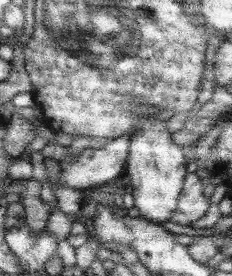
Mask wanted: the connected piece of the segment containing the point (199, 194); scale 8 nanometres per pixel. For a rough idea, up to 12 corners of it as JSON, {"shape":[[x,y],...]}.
{"shape":[[188,174],[184,196],[170,222],[190,226],[206,216],[206,182]]}

